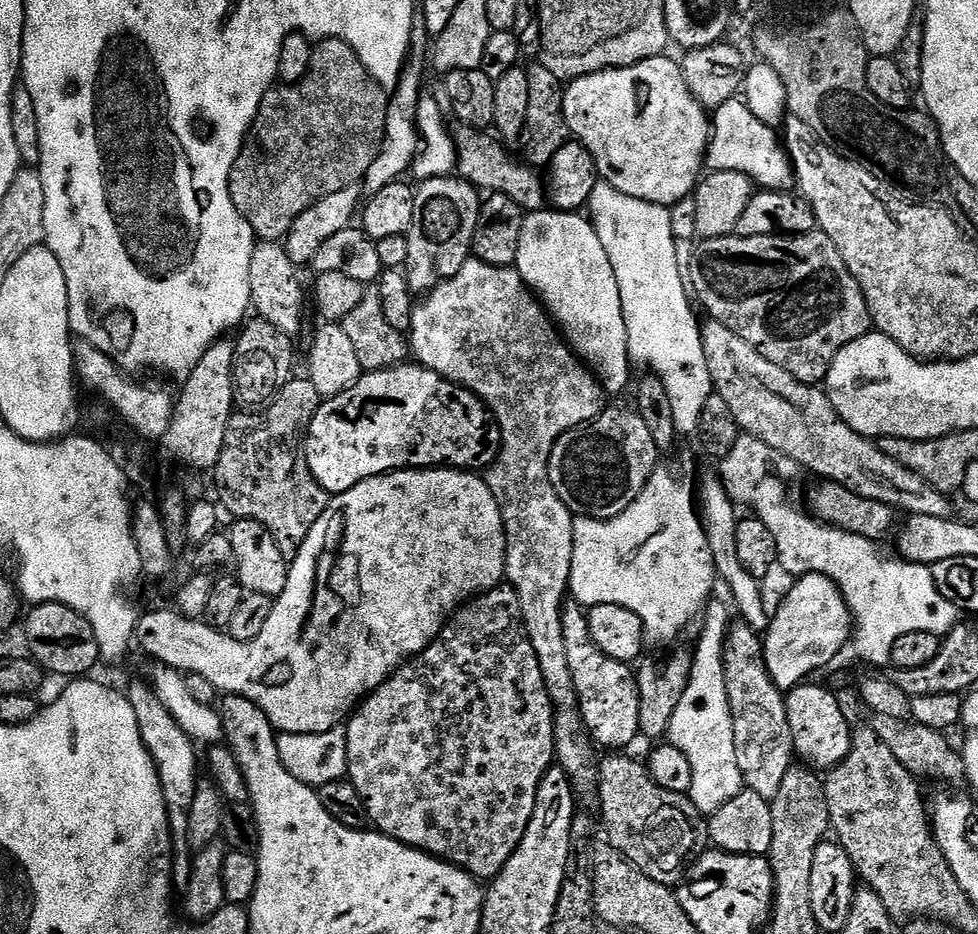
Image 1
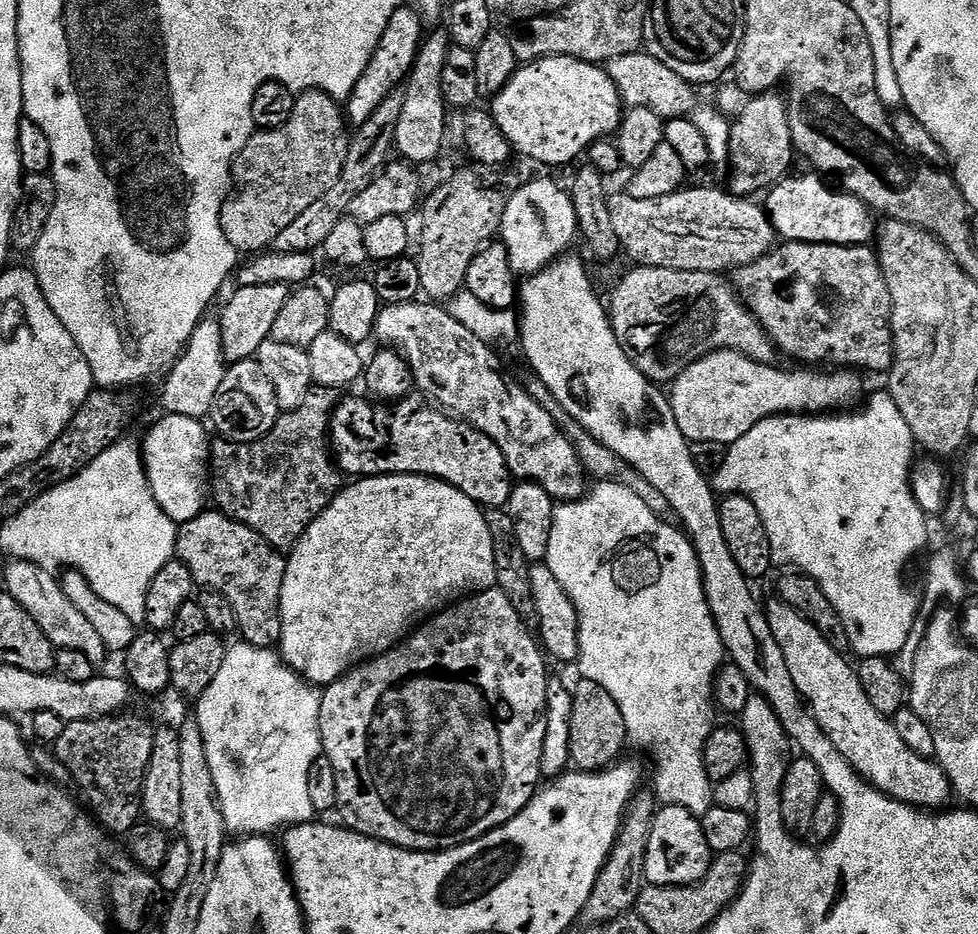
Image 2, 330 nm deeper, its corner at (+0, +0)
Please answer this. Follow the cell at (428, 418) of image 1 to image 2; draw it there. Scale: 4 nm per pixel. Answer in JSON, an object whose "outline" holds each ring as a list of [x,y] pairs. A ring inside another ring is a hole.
{"outline":[[[413,398],[399,401],[393,412],[383,412],[371,399],[363,399],[341,399],[330,417],[330,447],[345,477],[431,476],[454,486],[485,509],[500,510],[507,505],[514,477],[491,438],[439,407],[420,408]]]}

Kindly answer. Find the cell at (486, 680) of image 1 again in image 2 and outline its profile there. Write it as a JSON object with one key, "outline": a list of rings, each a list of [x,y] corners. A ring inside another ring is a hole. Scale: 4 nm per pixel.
{"outline":[[[493,586],[485,592],[463,597],[435,613],[395,648],[356,665],[351,672],[323,689],[320,698],[320,746],[323,755],[328,756],[334,778],[337,779],[335,811],[340,812],[339,823],[343,827],[399,848],[439,850],[484,836],[490,830],[510,822],[510,818],[518,815],[532,801],[542,780],[540,763],[542,742],[546,742],[546,690],[550,673],[544,665],[546,656],[533,629],[531,632],[524,624],[527,624],[525,617],[514,610],[510,598]]]}

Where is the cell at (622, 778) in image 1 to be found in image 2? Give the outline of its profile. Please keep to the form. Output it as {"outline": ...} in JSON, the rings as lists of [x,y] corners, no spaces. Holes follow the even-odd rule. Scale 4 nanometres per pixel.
{"outline":[[[583,678],[577,679],[577,684],[572,688],[574,710],[570,714],[570,758],[572,764],[582,772],[601,772],[603,768],[611,768],[621,759],[624,744],[629,743],[626,730],[626,718],[622,718],[622,710],[618,710],[618,702],[598,686],[598,682],[590,682]]]}

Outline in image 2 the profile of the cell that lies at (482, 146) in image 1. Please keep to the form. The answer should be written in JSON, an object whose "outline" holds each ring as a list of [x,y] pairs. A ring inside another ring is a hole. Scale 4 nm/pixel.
{"outline":[[[684,186],[679,191],[665,192],[654,198],[637,199],[620,194],[609,199],[610,222],[623,255],[628,255],[633,265],[645,268],[673,268],[683,272],[718,272],[741,268],[768,255],[777,247],[778,237],[772,227],[768,213],[755,204],[756,200],[742,196],[733,196],[728,190],[719,192],[716,188],[689,188]]]}

